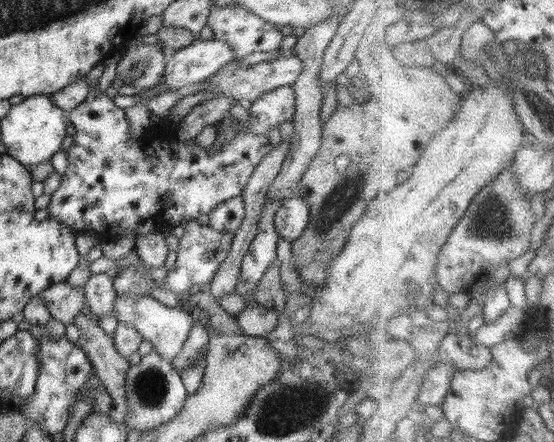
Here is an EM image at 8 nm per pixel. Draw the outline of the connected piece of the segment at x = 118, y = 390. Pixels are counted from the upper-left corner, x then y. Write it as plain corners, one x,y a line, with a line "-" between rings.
78,313
74,325
83,331
76,343
85,352
92,363
94,374
103,382
105,389
113,400
113,408
127,413
127,396
125,389
126,375
131,367
115,347
110,335
106,335
96,320
90,320
84,313

